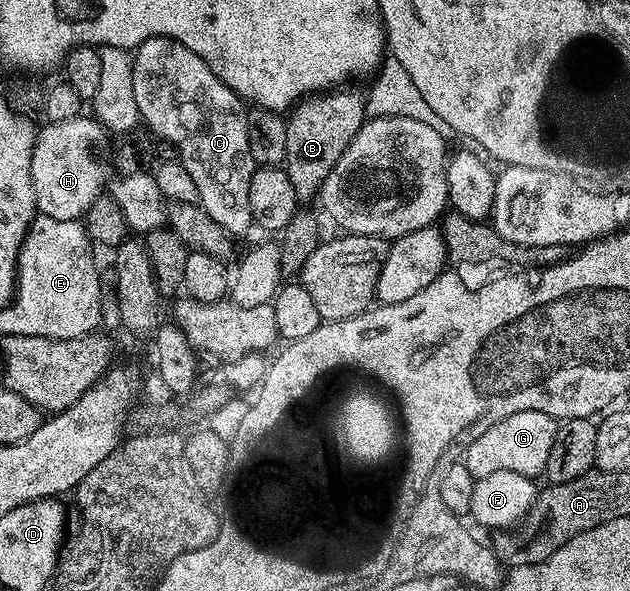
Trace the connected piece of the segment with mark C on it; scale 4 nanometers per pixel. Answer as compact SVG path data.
M159 35L147 39L141 47L135 48L133 58L134 100L137 101L139 118L153 131L156 139L170 141L176 147L178 162L194 177L198 189L198 202L214 221L229 236L244 235L253 230L254 224L250 213L250 177L256 172L257 165L251 159L250 137L247 136L247 119L249 112L240 96L222 82L212 72L210 65L190 53L186 45L176 39Z

